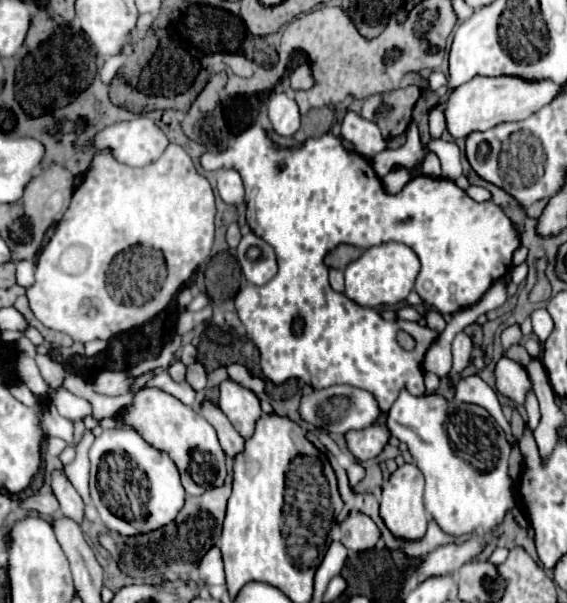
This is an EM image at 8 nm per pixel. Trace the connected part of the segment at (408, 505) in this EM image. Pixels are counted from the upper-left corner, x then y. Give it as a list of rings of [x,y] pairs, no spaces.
[[[405,463],[391,475],[391,479],[383,487],[379,513],[393,537],[405,539],[405,541],[421,541],[425,537],[429,517],[423,507],[423,473],[419,471],[417,465]]]

